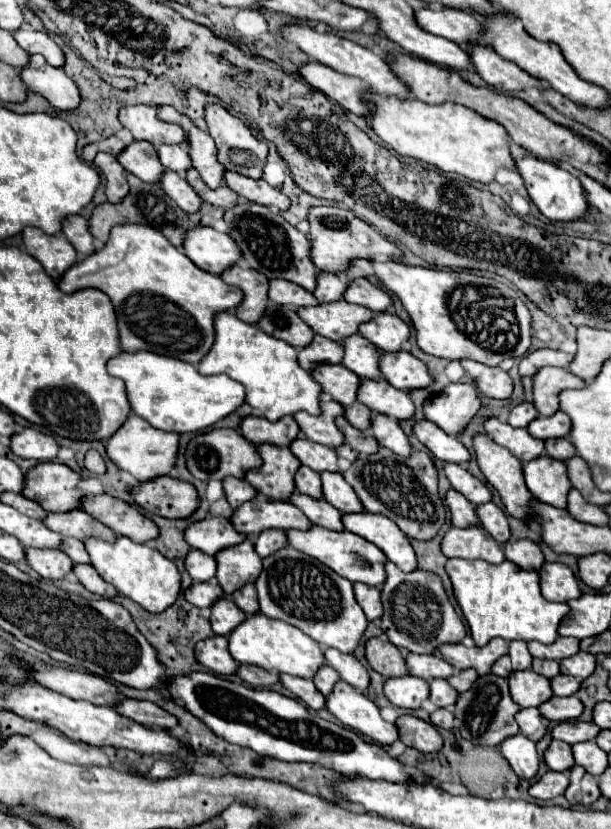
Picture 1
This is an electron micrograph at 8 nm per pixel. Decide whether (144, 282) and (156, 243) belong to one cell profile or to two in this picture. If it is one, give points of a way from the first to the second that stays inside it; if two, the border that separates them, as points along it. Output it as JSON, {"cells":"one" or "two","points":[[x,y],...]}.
{"cells":"one","points":[[150,237]]}

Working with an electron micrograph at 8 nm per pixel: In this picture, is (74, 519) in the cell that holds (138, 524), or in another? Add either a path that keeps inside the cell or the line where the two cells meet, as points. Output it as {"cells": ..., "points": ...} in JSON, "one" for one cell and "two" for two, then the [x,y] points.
{"cells":"two","points":[[80,509],[111,528],[111,530],[114,530],[116,535]]}

